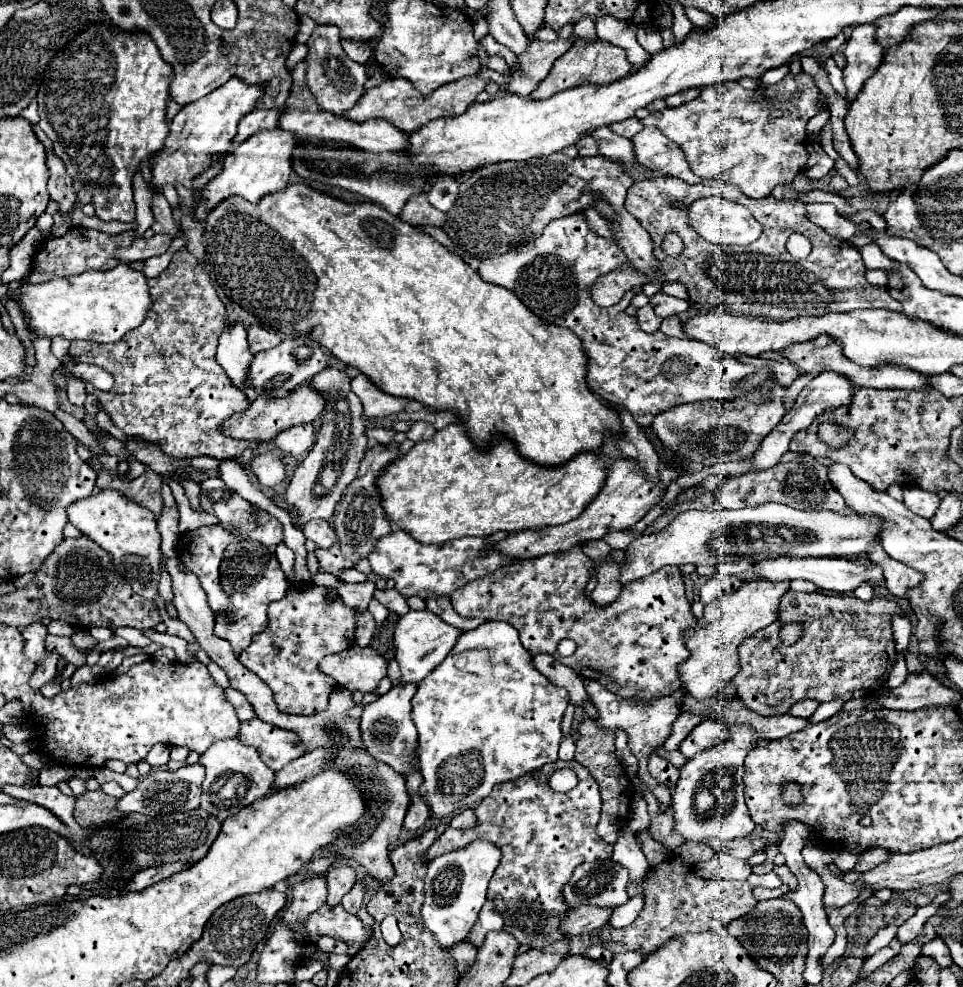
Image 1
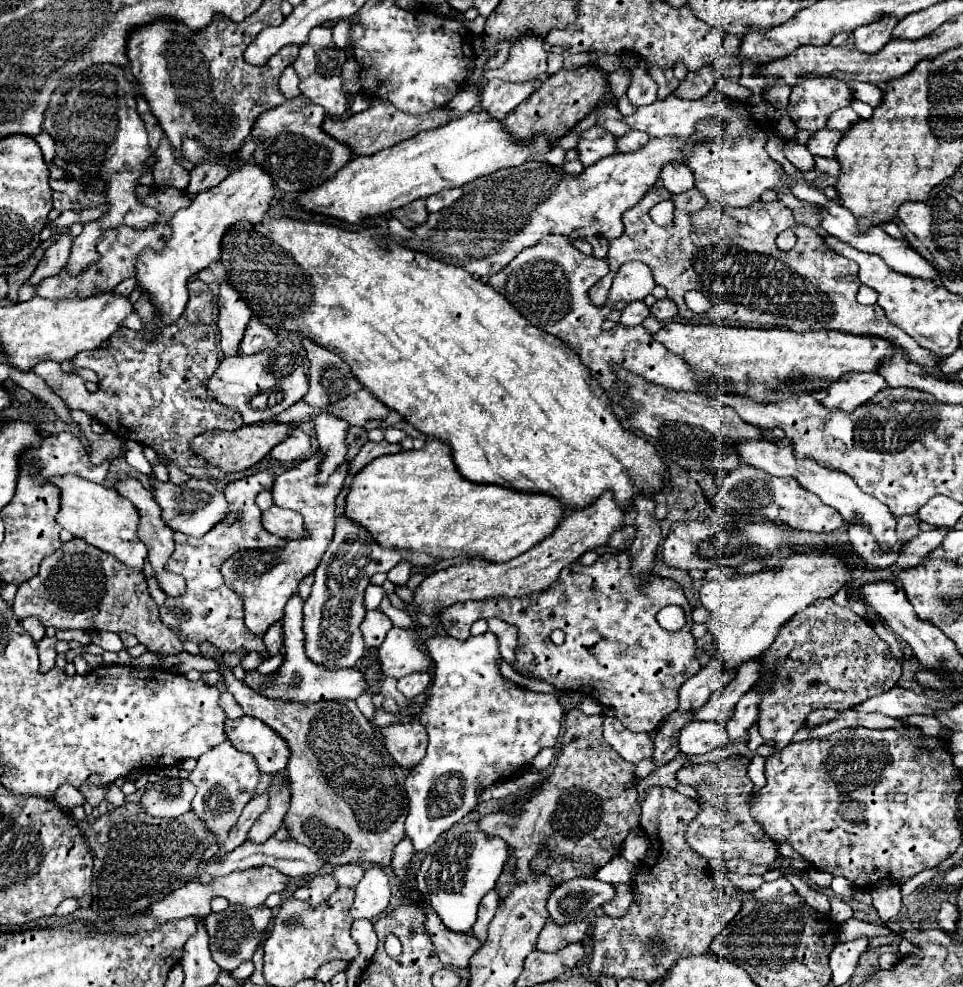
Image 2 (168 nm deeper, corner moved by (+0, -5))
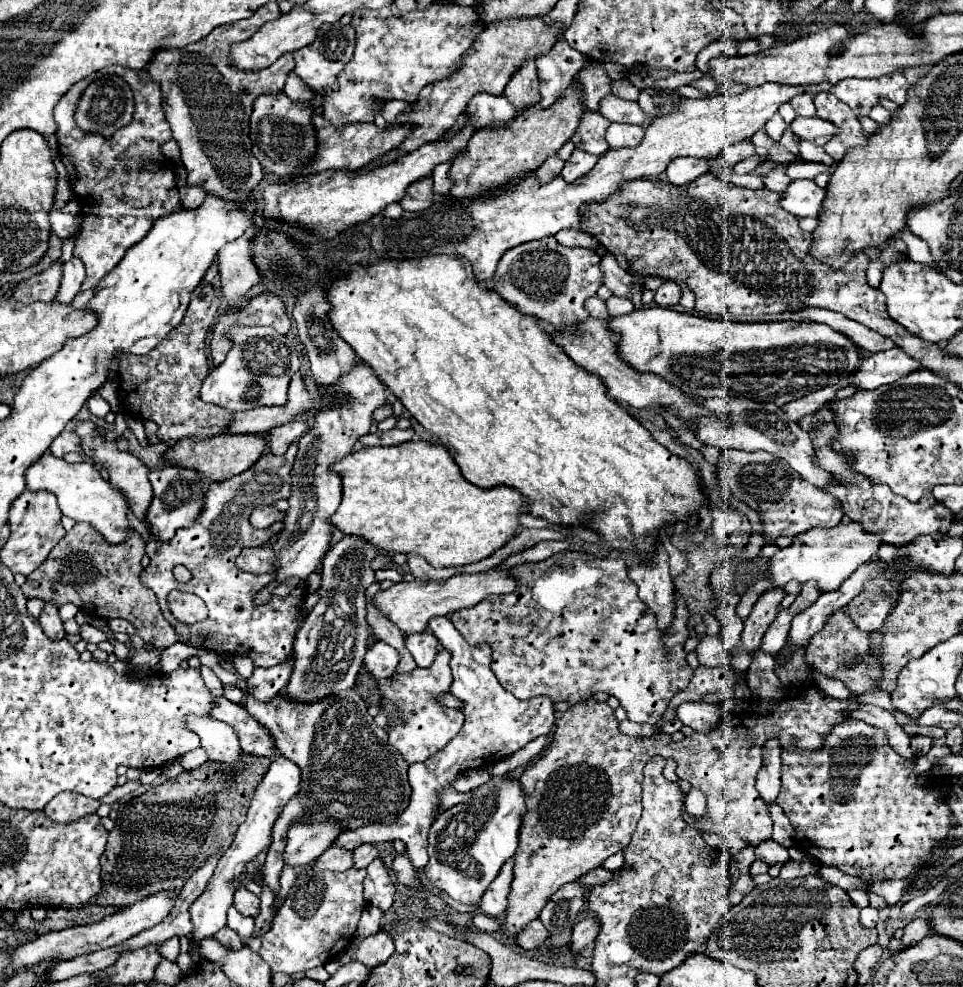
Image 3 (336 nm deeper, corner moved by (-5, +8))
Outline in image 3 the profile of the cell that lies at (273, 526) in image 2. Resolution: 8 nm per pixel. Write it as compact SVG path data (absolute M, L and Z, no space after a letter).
M256 506L250 514L250 524L254 528L270 528L274 522L282 520L282 512L278 512L274 506Z

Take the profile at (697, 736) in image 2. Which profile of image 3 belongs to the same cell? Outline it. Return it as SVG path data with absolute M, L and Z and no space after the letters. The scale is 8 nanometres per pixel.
M684 702L678 706L676 716L684 726L708 734L710 730L714 730L714 726L718 726L722 710L720 706L706 706L704 702Z

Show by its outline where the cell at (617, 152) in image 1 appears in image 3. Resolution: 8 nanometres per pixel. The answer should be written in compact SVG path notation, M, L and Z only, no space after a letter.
M586 110L572 136L572 142L576 144L576 148L580 148L584 152L602 156L604 152L608 152L608 142L606 142L608 126L610 126L610 122L606 118L602 118L598 112Z

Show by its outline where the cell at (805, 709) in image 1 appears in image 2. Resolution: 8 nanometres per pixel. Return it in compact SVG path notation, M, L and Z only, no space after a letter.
M811 711L809 715L807 715L807 725L813 725L813 723L823 723L823 721L829 721L829 719L833 719L833 715L837 715L835 711Z

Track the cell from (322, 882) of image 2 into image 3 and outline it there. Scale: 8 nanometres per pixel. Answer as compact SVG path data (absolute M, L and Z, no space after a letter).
M332 844L320 858L316 860L314 868L316 870L332 870L332 872L344 872L352 868L352 850L344 850L342 846Z

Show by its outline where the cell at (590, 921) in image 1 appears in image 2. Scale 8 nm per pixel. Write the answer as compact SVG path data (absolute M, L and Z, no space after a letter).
M547 919L543 931L539 933L537 949L553 953L569 943L583 941L589 935L589 929L591 929L589 921L573 921L567 925L557 925L553 919Z

